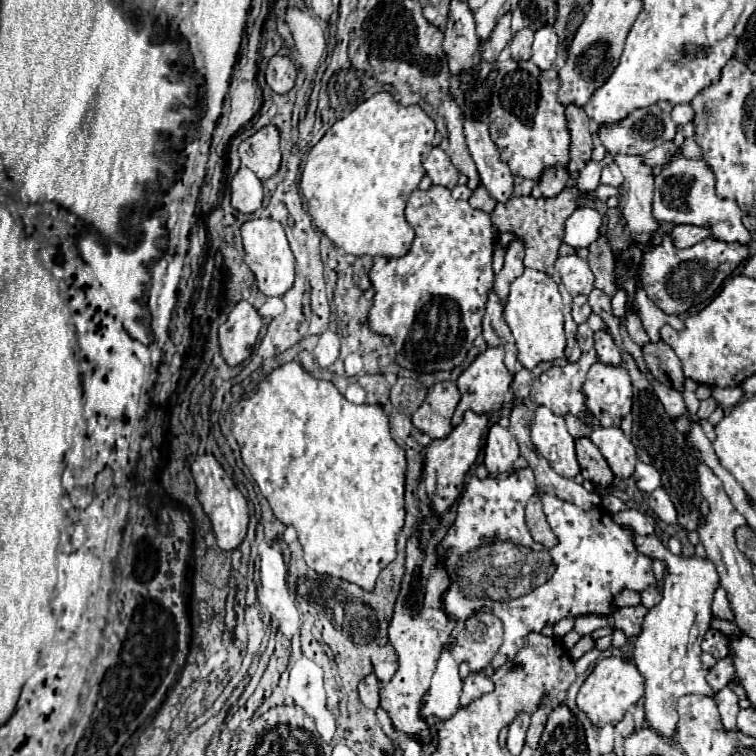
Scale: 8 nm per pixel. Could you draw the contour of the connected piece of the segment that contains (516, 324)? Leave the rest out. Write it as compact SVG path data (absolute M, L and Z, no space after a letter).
M525 269L521 277L511 283L511 293L505 305L505 321L517 343L517 359L523 367L533 369L543 361L555 361L565 353L565 333L563 333L563 303L555 281L535 269Z

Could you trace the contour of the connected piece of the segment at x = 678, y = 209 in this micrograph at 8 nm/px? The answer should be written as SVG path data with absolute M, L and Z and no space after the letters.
M677 149L673 161L663 167L663 171L655 177L655 197L653 197L653 215L661 223L687 223L697 227L709 227L711 237L719 241L739 241L747 245L751 241L749 231L741 223L741 209L735 201L727 201L717 197L715 193L715 175L705 159L687 159Z

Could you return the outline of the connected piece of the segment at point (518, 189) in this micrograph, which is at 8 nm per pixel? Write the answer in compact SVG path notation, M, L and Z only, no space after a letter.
M515 177L513 197L527 197L535 185L537 185L537 183L535 183L535 181L531 181L531 179L521 179L521 177Z

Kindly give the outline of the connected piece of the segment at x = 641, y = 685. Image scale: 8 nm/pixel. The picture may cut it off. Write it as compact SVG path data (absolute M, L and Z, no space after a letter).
M611 655L611 657L597 661L597 665L593 667L593 671L589 673L589 677L585 679L585 683L581 685L581 689L577 693L577 705L579 705L579 709L583 709L587 713L587 717L595 725L605 725L605 723L621 721L627 707L635 705L635 701L639 697L643 697L643 691L645 691L645 679L639 673L639 669L635 667L635 663L631 663L623 657Z

